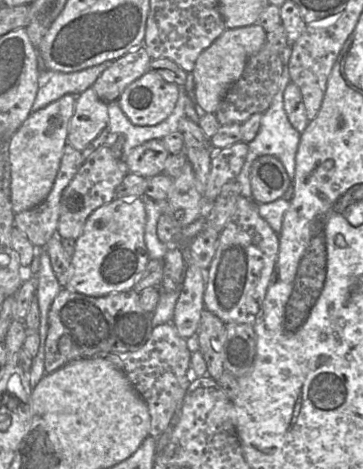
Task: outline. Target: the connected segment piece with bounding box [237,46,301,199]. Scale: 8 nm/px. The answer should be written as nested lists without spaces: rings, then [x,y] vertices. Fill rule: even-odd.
[[[286,46],[284,50],[281,51],[280,56],[283,63],[283,71],[279,81],[279,89],[273,98],[271,106],[269,109],[262,114],[261,125],[256,137],[249,142],[248,152],[245,158],[244,165],[237,177],[240,184],[241,196],[245,198],[252,198],[251,184],[250,184],[250,169],[253,161],[263,155],[271,155],[278,158],[286,169],[289,180],[294,183],[295,176],[295,165],[296,165],[296,153],[300,142],[300,133],[296,131],[290,124],[289,119],[286,115],[283,102],[283,94],[286,86],[291,83],[288,63],[291,56],[291,47]]]

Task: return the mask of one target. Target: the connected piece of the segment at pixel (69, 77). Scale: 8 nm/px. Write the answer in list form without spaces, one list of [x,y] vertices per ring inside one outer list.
[[[105,62],[76,72],[51,73],[51,77],[47,82],[38,89],[32,111],[42,109],[64,95],[79,95],[91,88],[110,63]]]

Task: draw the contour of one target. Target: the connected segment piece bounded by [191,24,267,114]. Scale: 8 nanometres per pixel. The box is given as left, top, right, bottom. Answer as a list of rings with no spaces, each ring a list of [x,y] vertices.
[[[257,24],[226,29],[198,56],[191,72],[197,104],[206,113],[215,114],[229,88],[241,77],[248,59],[266,43],[267,32]]]

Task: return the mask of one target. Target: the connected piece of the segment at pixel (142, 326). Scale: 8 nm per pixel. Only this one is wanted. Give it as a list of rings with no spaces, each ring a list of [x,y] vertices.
[[[63,287],[53,300],[48,313],[48,333],[45,340],[44,367],[47,373],[64,367],[68,360],[58,351],[58,340],[68,336],[77,352],[85,358],[99,358],[100,353],[123,353],[141,349],[153,329],[152,314],[140,306],[134,290],[91,297]]]

